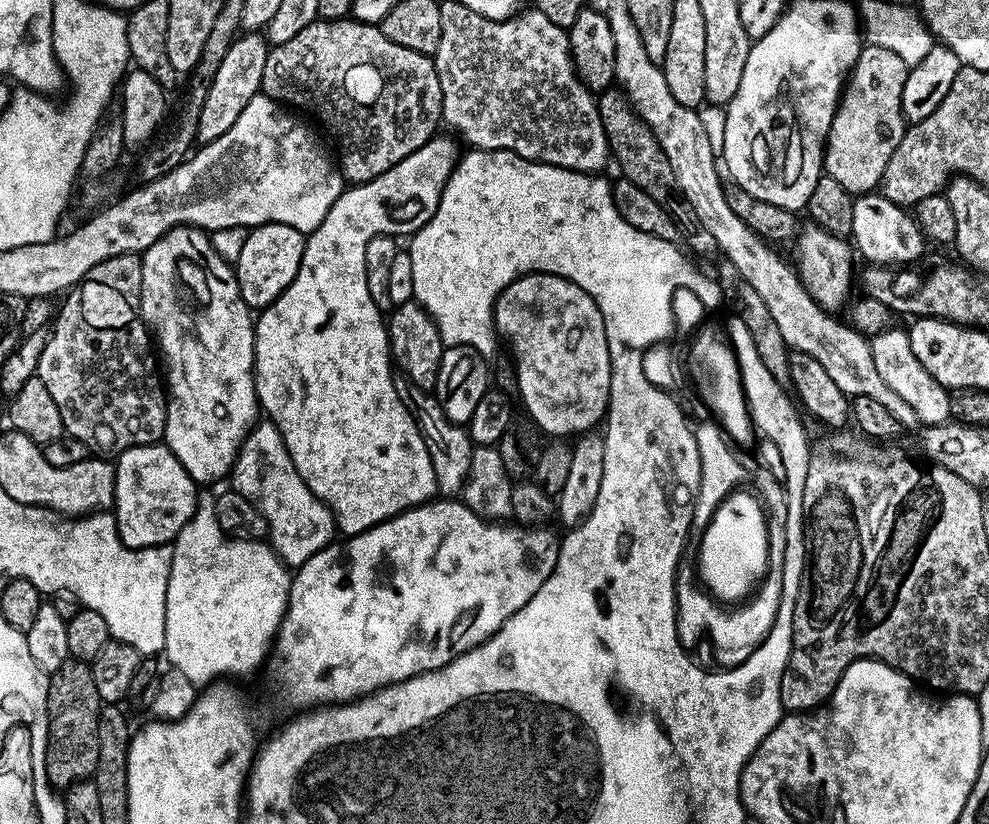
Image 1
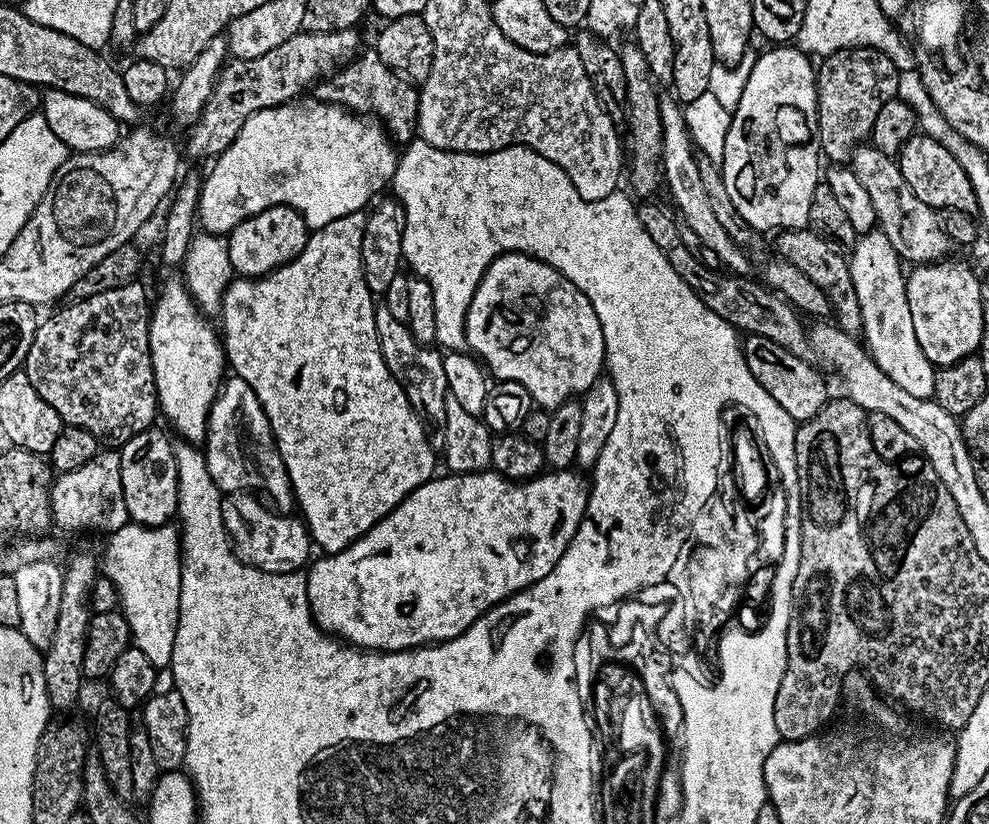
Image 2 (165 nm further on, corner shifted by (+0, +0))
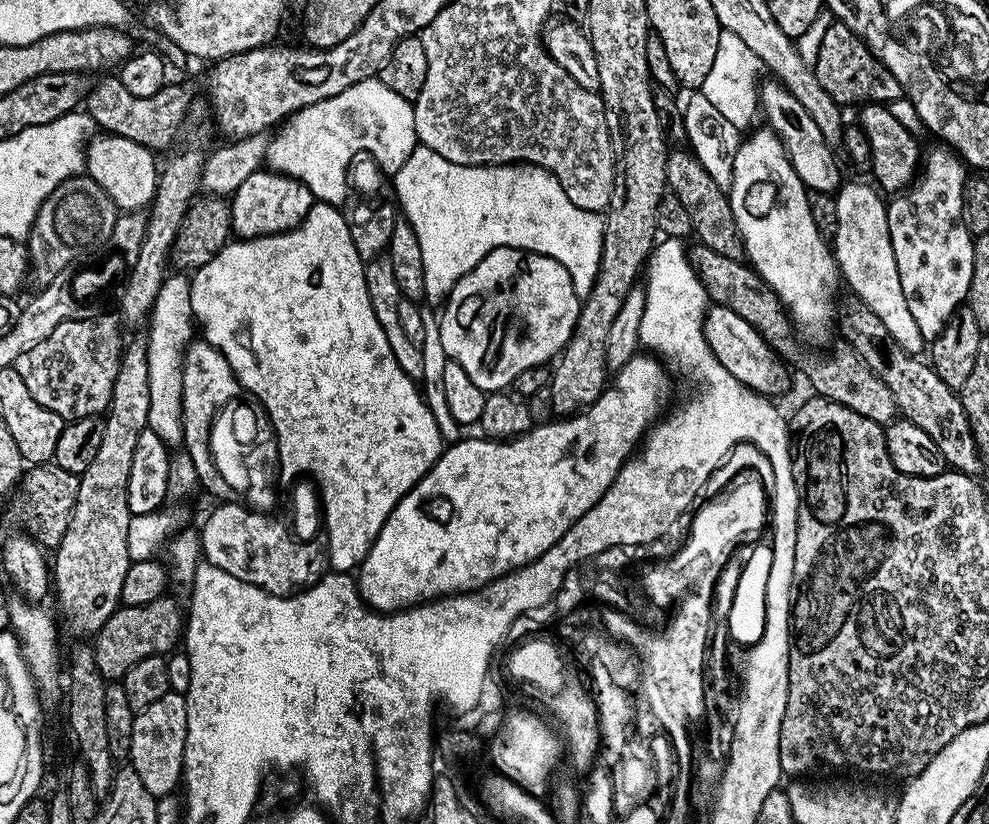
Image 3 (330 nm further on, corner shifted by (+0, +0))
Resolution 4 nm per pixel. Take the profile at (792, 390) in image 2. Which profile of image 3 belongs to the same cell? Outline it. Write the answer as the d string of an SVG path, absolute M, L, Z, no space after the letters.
M712 304L704 314L704 337L714 350L714 358L738 378L753 392L759 392L765 398L776 398L779 392L784 392L788 388L788 368L783 359L778 355L775 348L764 339L763 334L754 330L746 318L741 318L739 314L734 314L734 310L726 310L726 306Z

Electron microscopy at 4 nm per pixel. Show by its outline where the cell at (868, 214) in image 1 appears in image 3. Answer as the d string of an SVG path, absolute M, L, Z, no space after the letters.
M761 83L758 88L759 107L762 109L762 116L764 114L768 119L765 120L767 127L771 128L784 143L790 162L798 178L802 178L805 188L813 192L835 193L841 187L842 179L840 180L840 168L836 165L836 156L832 153L835 152L833 145L828 144L826 138L822 138L822 130L818 130L818 125L802 107L802 102L798 102L798 98L790 95L783 84L771 83Z

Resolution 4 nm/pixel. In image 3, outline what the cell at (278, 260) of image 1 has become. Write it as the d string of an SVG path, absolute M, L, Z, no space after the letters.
M259 170L254 172L230 197L232 205L232 231L241 240L259 236L273 236L296 228L310 214L314 203L312 192L294 178L281 172Z

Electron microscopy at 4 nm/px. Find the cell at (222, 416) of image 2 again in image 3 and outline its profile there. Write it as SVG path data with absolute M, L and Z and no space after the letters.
M200 338L189 344L184 354L184 373L182 374L182 432L184 442L182 450L190 454L194 462L194 474L199 487L205 488L215 499L228 502L233 499L234 491L222 478L222 473L215 465L211 452L211 430L215 424L217 412L224 404L241 395L240 381L237 380L230 362L214 345Z

